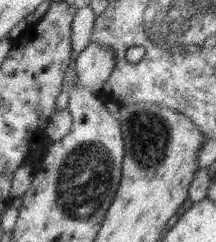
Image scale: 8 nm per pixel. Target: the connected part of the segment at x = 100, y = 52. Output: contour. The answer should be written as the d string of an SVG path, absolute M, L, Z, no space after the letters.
M90 41L71 66L77 86L97 95L113 72L115 59L110 48Z

